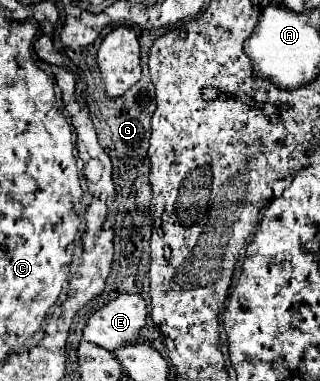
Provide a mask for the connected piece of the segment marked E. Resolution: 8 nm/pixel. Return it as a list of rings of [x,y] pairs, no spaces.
[[[122,293],[88,319],[84,339],[108,351],[116,351],[142,337],[146,317],[146,301],[140,295]]]

